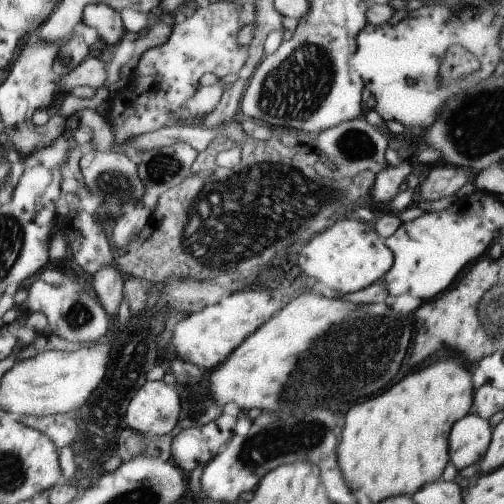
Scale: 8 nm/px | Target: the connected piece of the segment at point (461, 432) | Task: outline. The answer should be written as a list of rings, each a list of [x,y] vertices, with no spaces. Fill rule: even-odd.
[[[470,412],[458,420],[450,429],[450,460],[462,470],[474,462],[478,462],[488,450],[493,428],[488,419],[483,419],[475,412]]]

